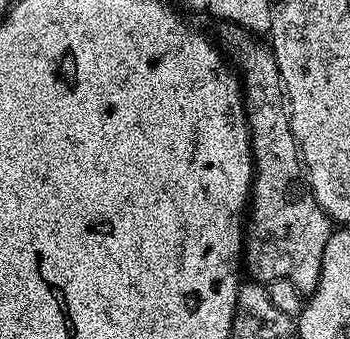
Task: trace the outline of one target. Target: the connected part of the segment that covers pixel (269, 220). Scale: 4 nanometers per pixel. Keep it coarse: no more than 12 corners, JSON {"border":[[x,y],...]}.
{"border":[[224,23],[252,142],[243,266],[318,285],[333,220],[306,182],[271,46]]}

